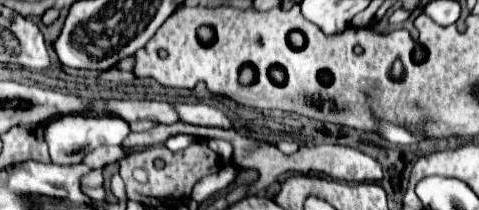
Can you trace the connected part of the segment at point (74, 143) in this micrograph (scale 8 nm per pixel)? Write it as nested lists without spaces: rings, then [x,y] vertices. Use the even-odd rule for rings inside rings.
[[[60,115],[44,125],[44,139],[50,151],[52,163],[70,165],[80,163],[82,157],[100,145],[122,145],[130,127],[120,117],[100,117],[100,115]]]

